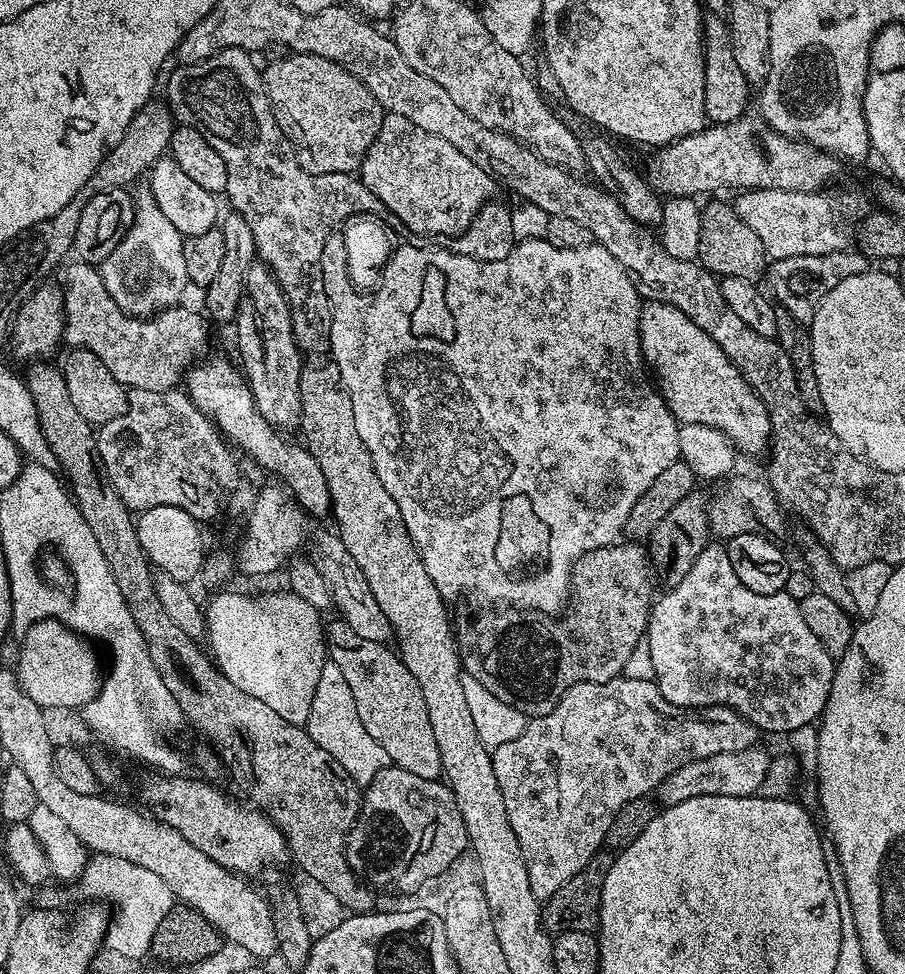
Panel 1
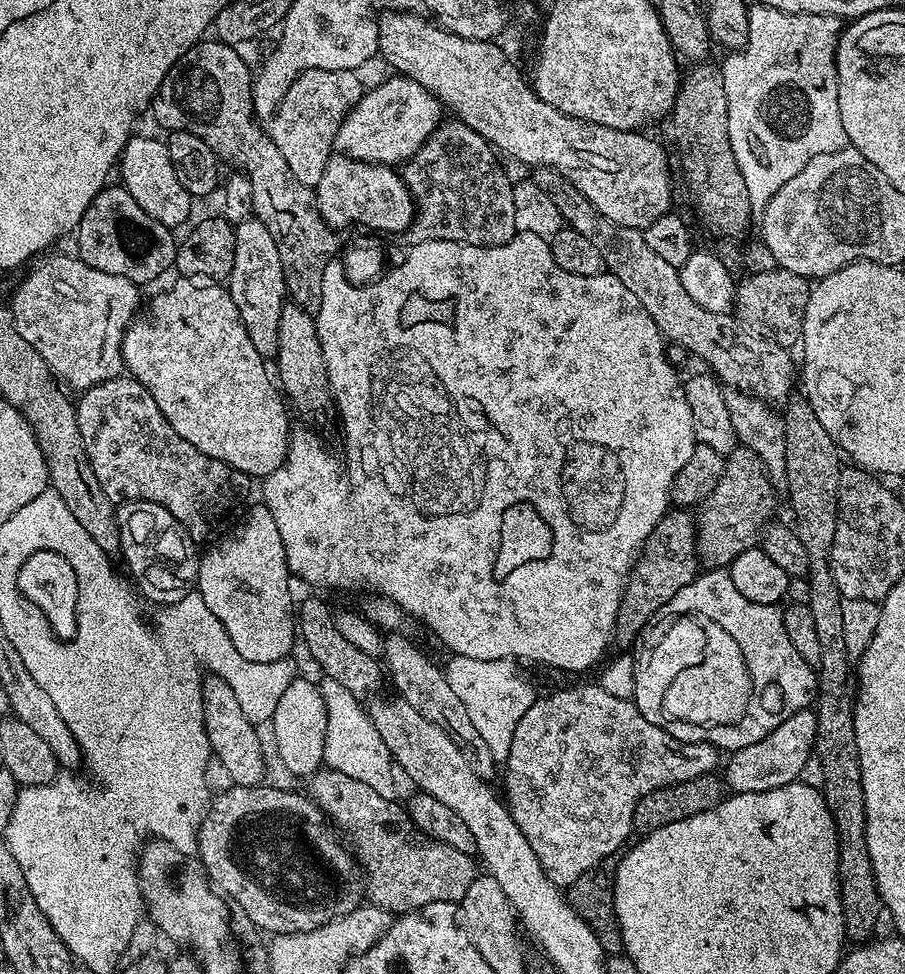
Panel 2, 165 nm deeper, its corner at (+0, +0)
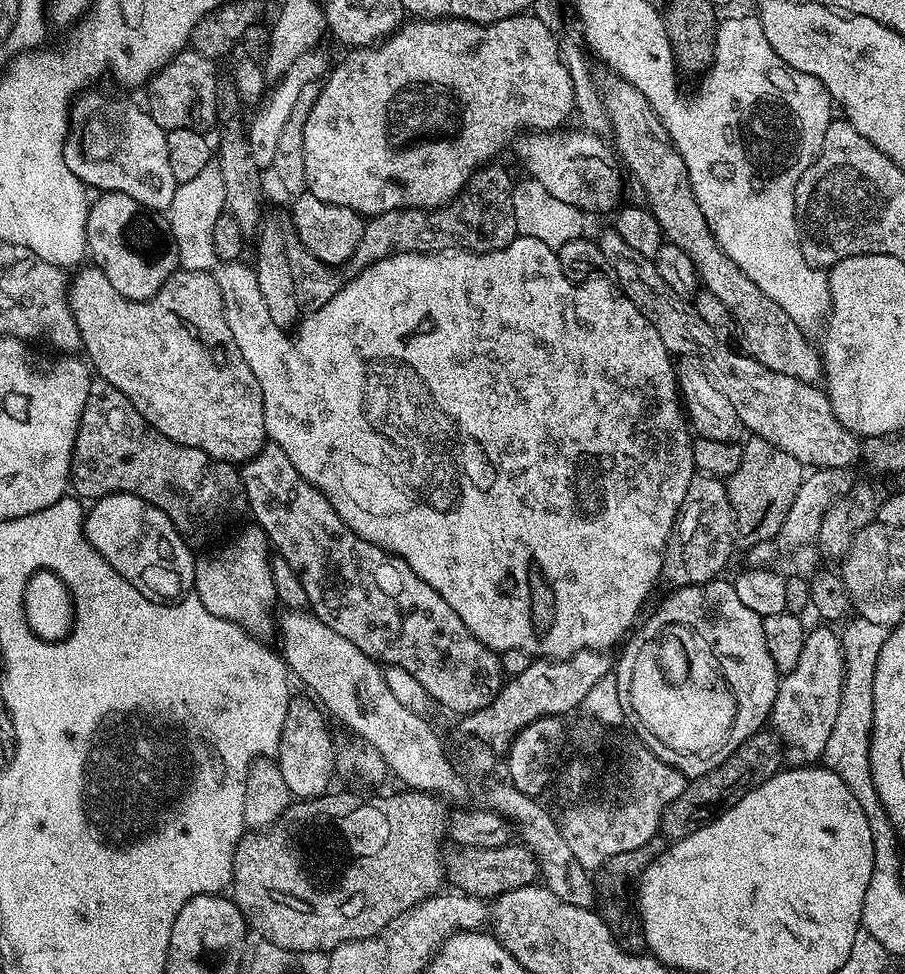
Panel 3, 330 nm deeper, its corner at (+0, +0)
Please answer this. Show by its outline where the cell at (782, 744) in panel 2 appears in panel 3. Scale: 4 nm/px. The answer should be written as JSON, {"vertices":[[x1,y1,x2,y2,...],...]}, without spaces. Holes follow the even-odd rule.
{"vertices":[[820,626,807,633,802,646,802,655,798,658,798,666,794,670,783,673,780,688,776,691,772,715,771,727,784,745,786,760,792,766,812,766,823,757,826,750,826,742,830,739,830,730,834,730,834,722,838,719,838,710,842,706,842,694,844,693,844,646,839,635,831,632,831,627]]}

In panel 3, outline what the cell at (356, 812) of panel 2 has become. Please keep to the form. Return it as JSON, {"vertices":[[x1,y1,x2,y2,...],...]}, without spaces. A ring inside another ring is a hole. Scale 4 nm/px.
{"vertices":[[520,842,503,844,501,848,457,847,455,851,452,861,449,859,446,864,446,876,450,884,452,880,451,887,465,892,468,896,476,896,485,902,491,901,510,890,518,890,518,886,537,883,540,876,540,862,536,859,536,853,530,851,529,848,525,848,523,843]]}

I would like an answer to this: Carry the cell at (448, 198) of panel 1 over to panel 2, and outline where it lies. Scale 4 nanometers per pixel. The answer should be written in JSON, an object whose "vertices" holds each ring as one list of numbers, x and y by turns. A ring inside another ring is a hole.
{"vertices":[[333,154,328,157,326,170,314,186,316,204,324,216,329,229,344,228,347,224,361,224,376,232,403,234,412,224,416,205,403,175,395,167,386,164,368,164,355,160,347,154]]}

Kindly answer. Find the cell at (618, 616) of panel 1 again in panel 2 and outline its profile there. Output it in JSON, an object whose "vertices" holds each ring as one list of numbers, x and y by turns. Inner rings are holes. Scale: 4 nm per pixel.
{"vertices":[[669,510,658,522,658,526,654,526,654,530,650,534,650,538,646,538,644,545,640,547,640,554,636,557,635,564,632,565,632,573,628,576,628,582,624,586,624,596,620,599,620,613,616,619,616,631,614,633,615,643,627,644,627,646,632,646,636,643,637,636,643,631,647,623,654,618,660,607,666,606,666,602,670,602,670,598,674,598,674,594,678,594,678,590,682,590,682,586,690,586,690,582,695,580,698,573,701,571,702,565,700,560,696,556,696,522,693,513,688,510]]}

